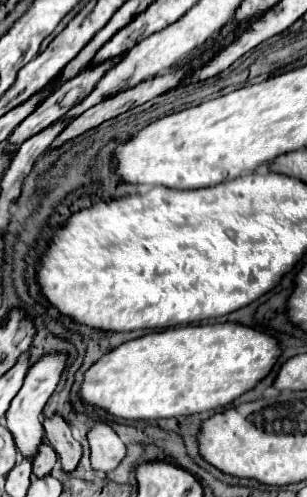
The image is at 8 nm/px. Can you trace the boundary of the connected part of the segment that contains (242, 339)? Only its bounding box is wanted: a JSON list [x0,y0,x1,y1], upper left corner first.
[79,323,281,419]

